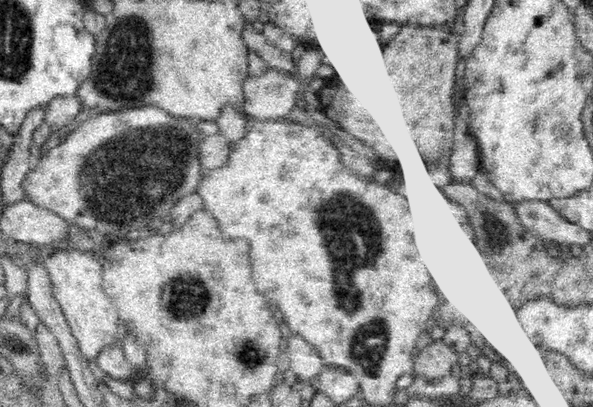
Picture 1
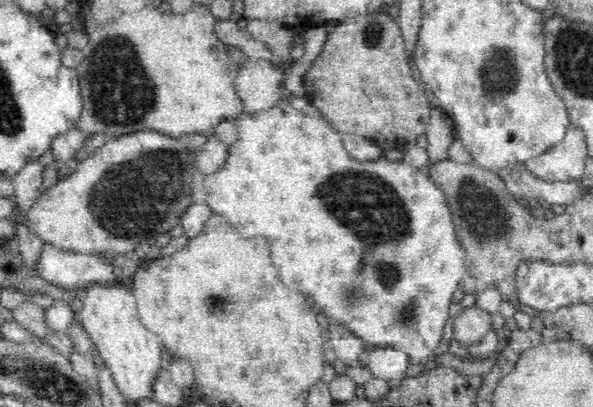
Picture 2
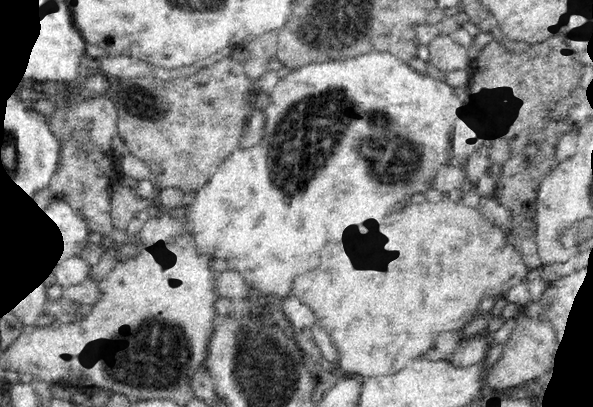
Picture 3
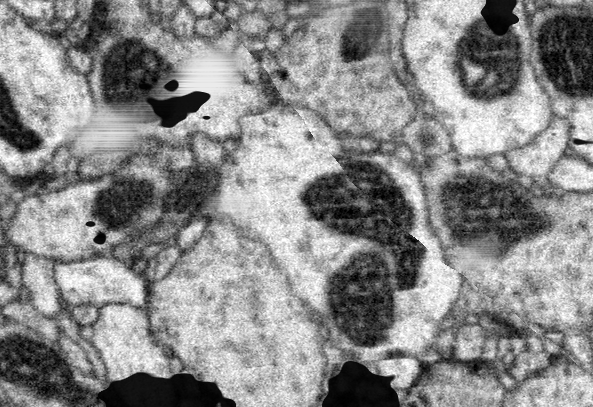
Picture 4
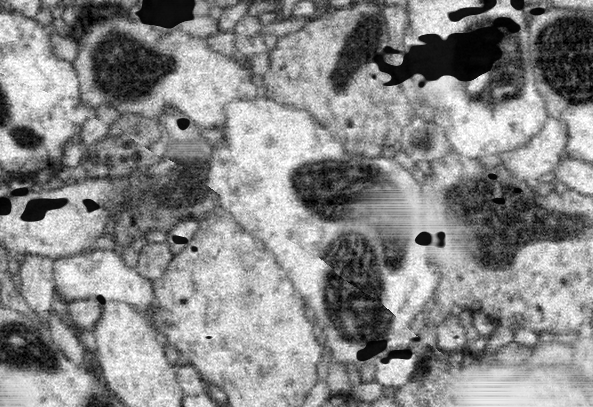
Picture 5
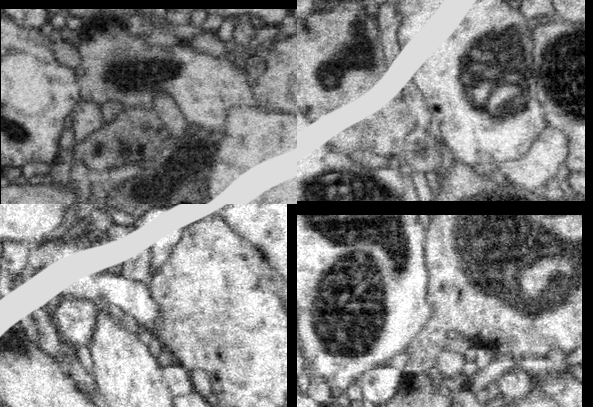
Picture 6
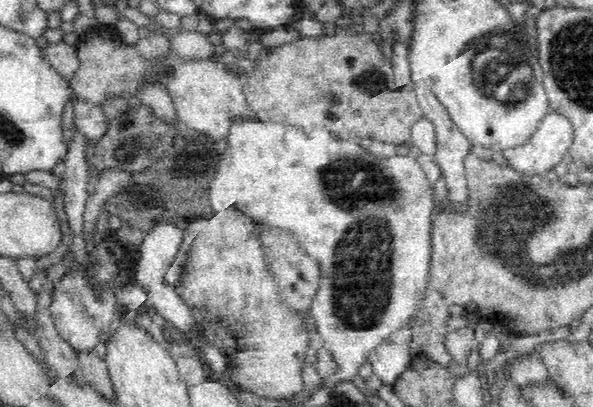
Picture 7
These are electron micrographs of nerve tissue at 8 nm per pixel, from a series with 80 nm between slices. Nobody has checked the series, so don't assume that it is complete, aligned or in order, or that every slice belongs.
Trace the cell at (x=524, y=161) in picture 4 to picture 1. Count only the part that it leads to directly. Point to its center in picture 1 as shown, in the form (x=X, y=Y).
(x=591, y=211)

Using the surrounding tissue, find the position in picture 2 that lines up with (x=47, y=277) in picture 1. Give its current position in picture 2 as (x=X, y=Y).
(x=82, y=313)

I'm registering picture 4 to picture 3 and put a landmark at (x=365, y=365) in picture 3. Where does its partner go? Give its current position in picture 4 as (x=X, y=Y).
(x=155, y=303)

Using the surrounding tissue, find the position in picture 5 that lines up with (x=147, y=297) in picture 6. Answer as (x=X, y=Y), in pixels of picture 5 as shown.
(x=160, y=296)

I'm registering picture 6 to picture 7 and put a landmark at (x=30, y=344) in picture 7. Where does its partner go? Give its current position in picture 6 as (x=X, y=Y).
(x=35, y=348)

